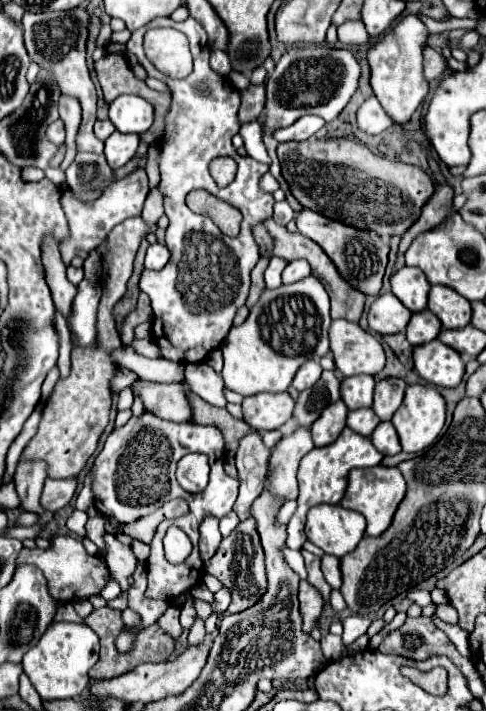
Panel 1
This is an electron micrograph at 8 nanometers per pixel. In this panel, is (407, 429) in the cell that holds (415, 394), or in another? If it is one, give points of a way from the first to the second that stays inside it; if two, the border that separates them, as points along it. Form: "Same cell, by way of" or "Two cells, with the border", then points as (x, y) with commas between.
Same cell, by way of (411, 420)

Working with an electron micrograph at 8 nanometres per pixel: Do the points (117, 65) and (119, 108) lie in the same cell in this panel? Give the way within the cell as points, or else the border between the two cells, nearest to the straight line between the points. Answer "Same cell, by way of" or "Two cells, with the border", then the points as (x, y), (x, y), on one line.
Two cells, with the border (109, 104), (120, 95), (125, 94), (138, 95), (138, 97), (142, 97), (142, 99), (151, 103), (154, 108), (154, 122), (150, 129), (142, 136)

